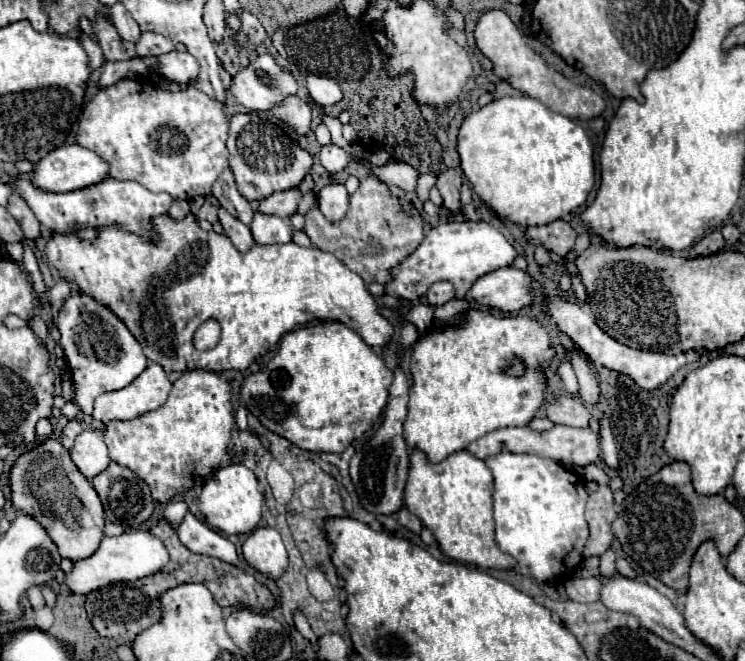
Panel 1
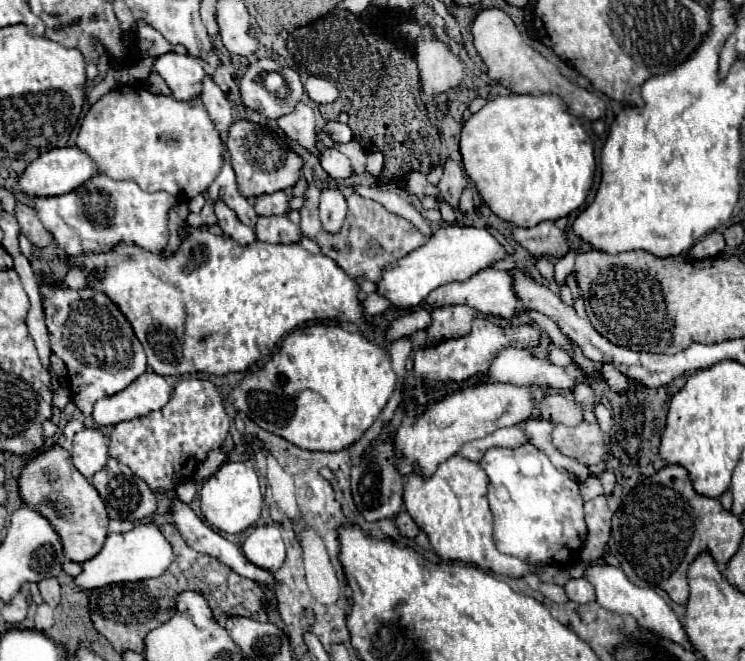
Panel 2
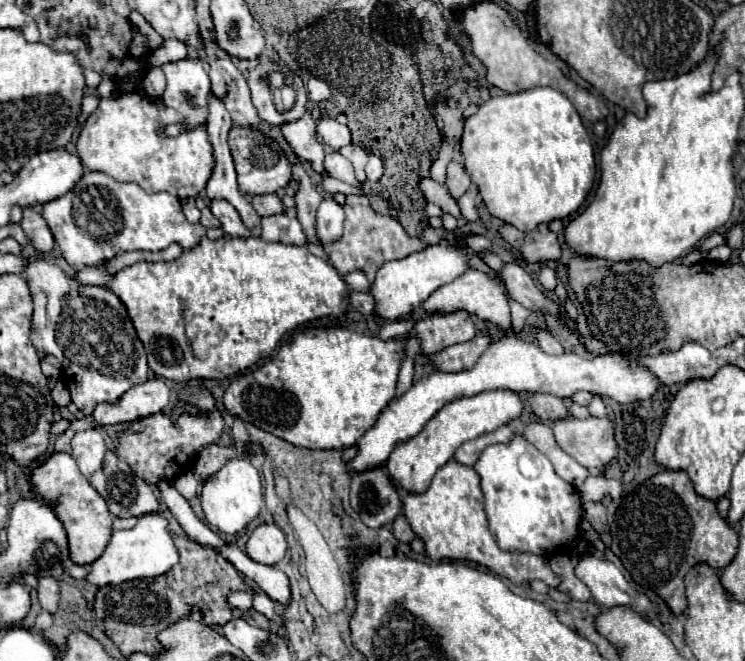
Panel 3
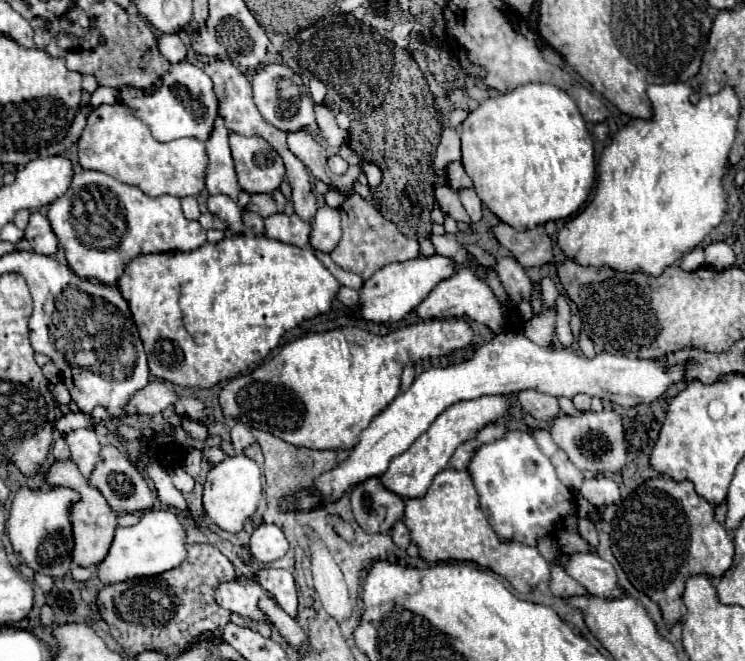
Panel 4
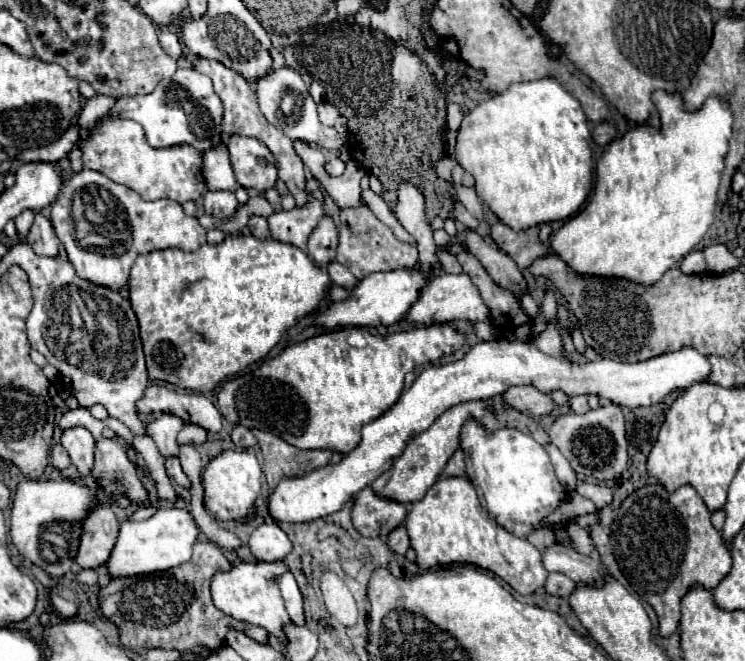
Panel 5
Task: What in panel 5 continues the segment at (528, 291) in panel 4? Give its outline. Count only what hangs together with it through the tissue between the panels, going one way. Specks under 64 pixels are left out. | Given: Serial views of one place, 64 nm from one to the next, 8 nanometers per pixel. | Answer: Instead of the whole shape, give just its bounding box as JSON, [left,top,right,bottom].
[464,232,526,298]

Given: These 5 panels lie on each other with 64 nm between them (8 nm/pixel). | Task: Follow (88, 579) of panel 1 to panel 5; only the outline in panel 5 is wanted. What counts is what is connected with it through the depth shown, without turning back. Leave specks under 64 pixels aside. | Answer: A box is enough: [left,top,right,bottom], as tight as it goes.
[106,508,198,578]

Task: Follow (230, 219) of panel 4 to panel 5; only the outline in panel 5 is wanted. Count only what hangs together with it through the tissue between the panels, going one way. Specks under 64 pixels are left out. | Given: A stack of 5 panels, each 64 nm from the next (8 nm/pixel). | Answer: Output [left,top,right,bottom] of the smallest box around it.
[204,192,238,218]

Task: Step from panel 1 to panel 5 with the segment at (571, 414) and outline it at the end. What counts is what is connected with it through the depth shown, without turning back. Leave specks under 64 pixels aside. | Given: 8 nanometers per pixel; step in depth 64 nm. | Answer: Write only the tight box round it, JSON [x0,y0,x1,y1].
[504,386,554,418]

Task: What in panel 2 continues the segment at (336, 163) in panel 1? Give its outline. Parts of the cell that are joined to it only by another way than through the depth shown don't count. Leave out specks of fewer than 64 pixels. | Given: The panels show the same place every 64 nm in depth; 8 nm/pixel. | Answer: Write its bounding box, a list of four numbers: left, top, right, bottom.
[320,148,352,178]

